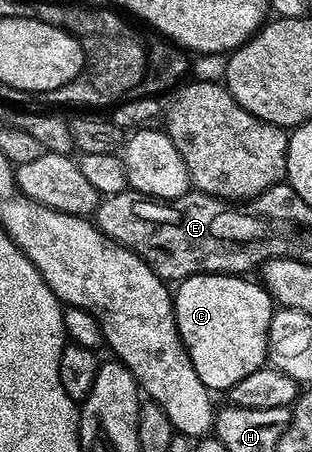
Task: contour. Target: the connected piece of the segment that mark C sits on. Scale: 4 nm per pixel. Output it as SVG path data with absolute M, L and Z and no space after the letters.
M196 273L185 278L172 294L173 318L185 344L185 354L210 391L228 391L239 379L262 368L269 356L269 328L275 302L264 285L245 275Z

